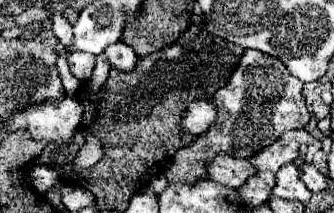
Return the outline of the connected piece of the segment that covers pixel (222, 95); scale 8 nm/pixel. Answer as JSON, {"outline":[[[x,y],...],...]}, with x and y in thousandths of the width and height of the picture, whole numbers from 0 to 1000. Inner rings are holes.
{"outline":[[[734,235],[722,254],[722,282],[716,282],[710,319],[704,319],[704,333],[686,366],[686,394],[668,404],[662,423],[650,423],[644,451],[638,451],[638,479],[644,479],[650,507],[656,507],[650,479],[668,479],[668,498],[680,498],[680,516],[686,516],[680,573],[650,620],[626,610],[620,629],[596,638],[578,667],[578,704],[542,704],[548,751],[566,761],[566,779],[578,789],[584,826],[614,836],[620,826],[614,770],[632,761],[650,723],[692,723],[704,742],[751,742],[769,714],[781,714],[787,695],[811,685],[853,620],[883,610],[883,601],[913,601],[919,573],[925,573],[925,554],[931,554],[931,535],[925,535],[919,498],[913,498],[913,460],[907,460],[901,423],[907,423],[907,385],[895,366],[883,366],[877,347],[865,347],[859,310],[835,272],[799,263],[799,254],[787,254],[775,235]]]}

